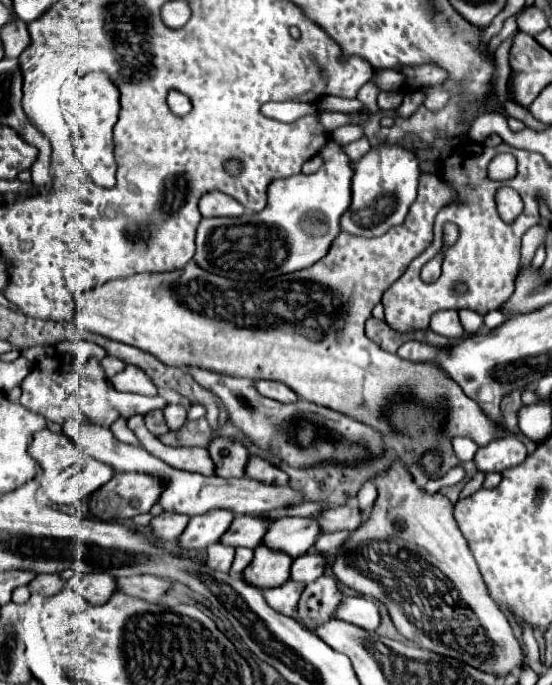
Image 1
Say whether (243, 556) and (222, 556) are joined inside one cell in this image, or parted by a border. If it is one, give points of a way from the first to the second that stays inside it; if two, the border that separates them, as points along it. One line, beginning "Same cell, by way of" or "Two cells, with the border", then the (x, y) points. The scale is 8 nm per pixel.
Two cells, with the border (230, 574), (231, 565), (233, 564), (234, 554), (236, 550)

